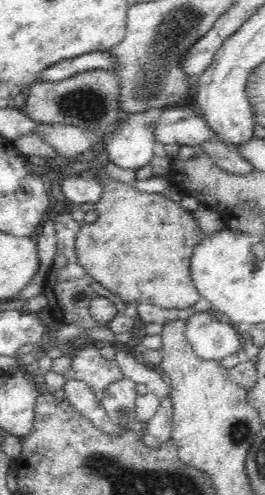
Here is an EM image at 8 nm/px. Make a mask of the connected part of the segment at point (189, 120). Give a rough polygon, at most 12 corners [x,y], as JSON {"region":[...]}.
{"region":[[187,107],[156,117],[154,140],[200,146],[219,137]]}

